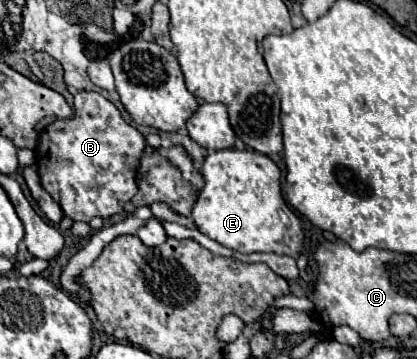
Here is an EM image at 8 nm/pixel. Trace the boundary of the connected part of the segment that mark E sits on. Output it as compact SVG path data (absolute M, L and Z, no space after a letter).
M222 149L212 151L200 171L206 185L192 209L192 217L204 235L240 253L270 251L298 257L304 233L298 217L282 197L280 169L270 157L248 149Z

